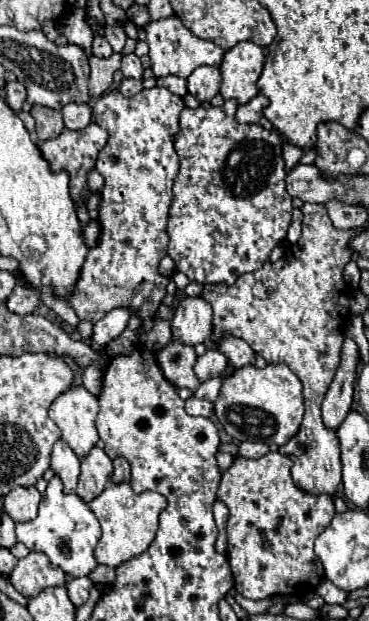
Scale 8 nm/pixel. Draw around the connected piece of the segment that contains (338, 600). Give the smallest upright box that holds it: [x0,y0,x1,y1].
[315,579,349,605]

